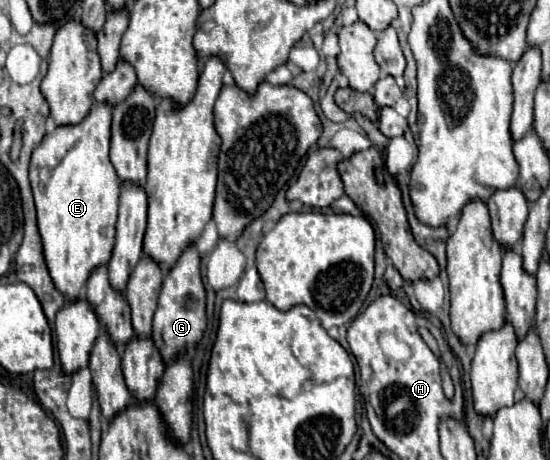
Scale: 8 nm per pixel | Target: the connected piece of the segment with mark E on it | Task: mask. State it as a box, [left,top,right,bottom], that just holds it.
[29,103,121,301]

